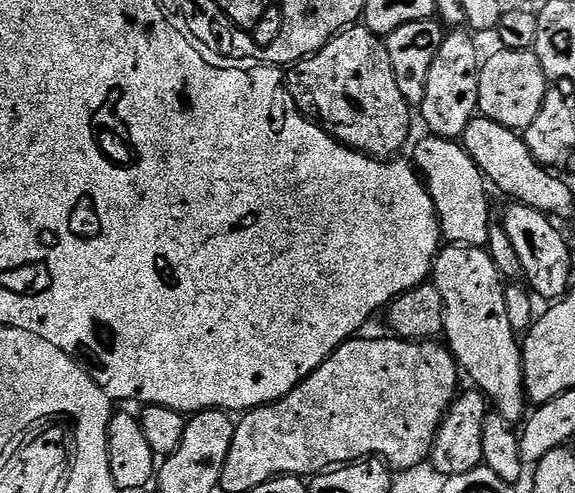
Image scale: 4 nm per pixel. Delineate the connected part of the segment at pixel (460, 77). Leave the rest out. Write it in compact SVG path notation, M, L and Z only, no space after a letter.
M451 29L443 37L436 60L432 60L420 113L426 121L427 128L430 129L427 131L435 138L461 139L468 124L479 113L478 93L482 62L480 57L478 58L478 46L469 36L471 37L465 29Z

